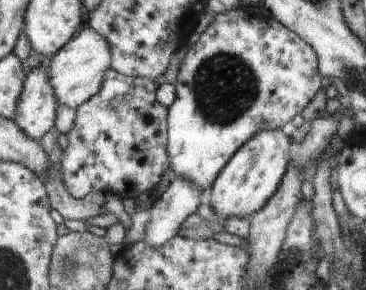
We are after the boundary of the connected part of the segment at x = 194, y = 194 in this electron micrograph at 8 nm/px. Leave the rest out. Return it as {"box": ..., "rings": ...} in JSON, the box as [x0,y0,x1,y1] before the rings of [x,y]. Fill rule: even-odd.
{"box":[143,177,205,248],"rings":[[[172,177],[168,190],[154,202],[143,240],[153,248],[164,246],[177,235],[182,222],[191,213],[197,213],[205,198],[204,191],[196,189],[189,181]]]}

